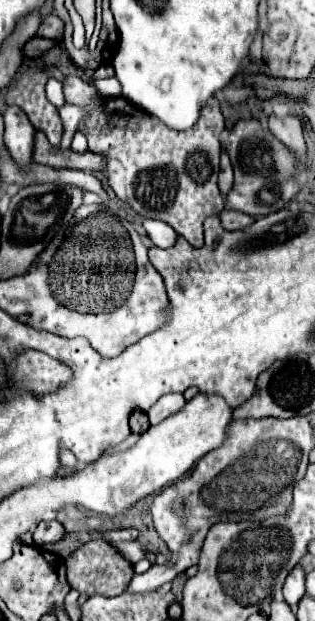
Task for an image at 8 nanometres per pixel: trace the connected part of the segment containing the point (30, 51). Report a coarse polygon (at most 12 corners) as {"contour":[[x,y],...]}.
{"contour":[[31,38],[23,48],[27,58],[37,58],[57,44],[49,38]]}

